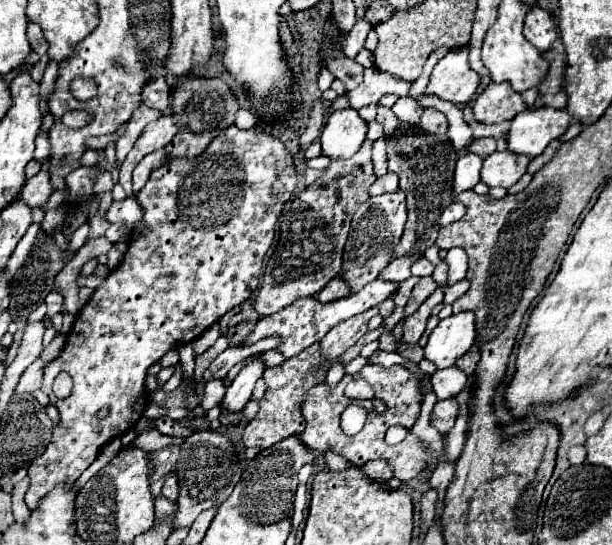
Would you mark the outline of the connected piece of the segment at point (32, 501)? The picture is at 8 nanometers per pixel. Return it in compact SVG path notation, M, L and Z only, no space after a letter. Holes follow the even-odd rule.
M235 124L225 128L199 156L171 158L151 172L149 182L137 194L137 202L143 206L143 218L131 234L133 238L121 264L95 288L89 302L75 316L63 352L45 368L41 390L57 406L59 424L53 428L53 440L45 452L29 466L31 486L25 494L29 510L35 510L39 498L49 494L55 484L75 482L111 438L125 434L139 422L147 406L147 370L165 352L193 342L209 326L219 322L223 314L251 296L259 286L263 256L273 244L283 206L295 198L295 186L297 172L285 144L269 132L257 128L239 130ZM59 372L67 372L73 378L73 390L67 398L57 398L51 390ZM103 406L109 406L111 414L101 420L97 412Z

